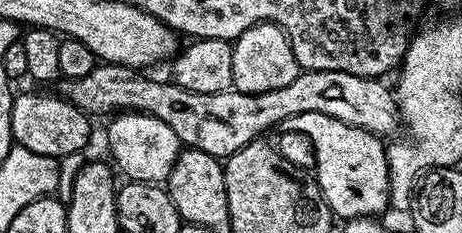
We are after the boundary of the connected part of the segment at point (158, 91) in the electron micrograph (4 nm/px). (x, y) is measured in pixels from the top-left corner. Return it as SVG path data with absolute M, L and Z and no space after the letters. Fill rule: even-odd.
M98 64L88 76L71 78L61 83L61 93L73 106L79 106L91 116L113 115L115 112L151 114L164 120L182 141L183 147L208 152L212 157L225 160L249 142L261 139L265 130L281 127L292 116L304 112L320 112L349 126L364 128L370 133L387 136L399 129L400 115L395 91L378 78L365 78L335 70L302 70L292 84L272 88L272 92L245 94L228 89L215 94L188 92L175 86L173 81L145 78L129 66Z

